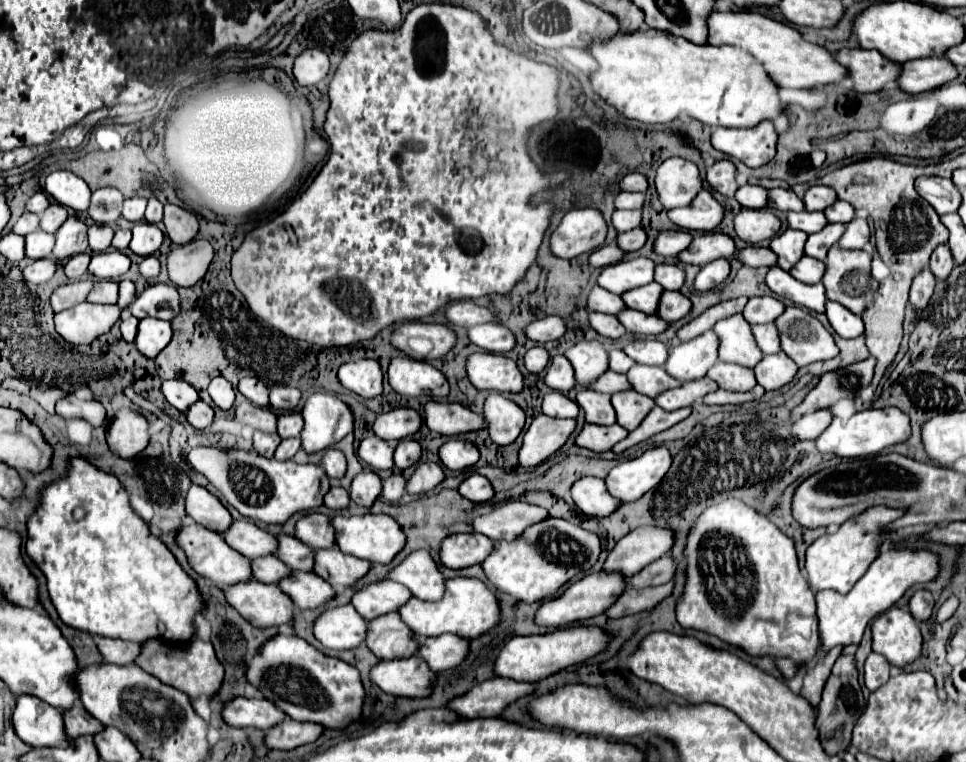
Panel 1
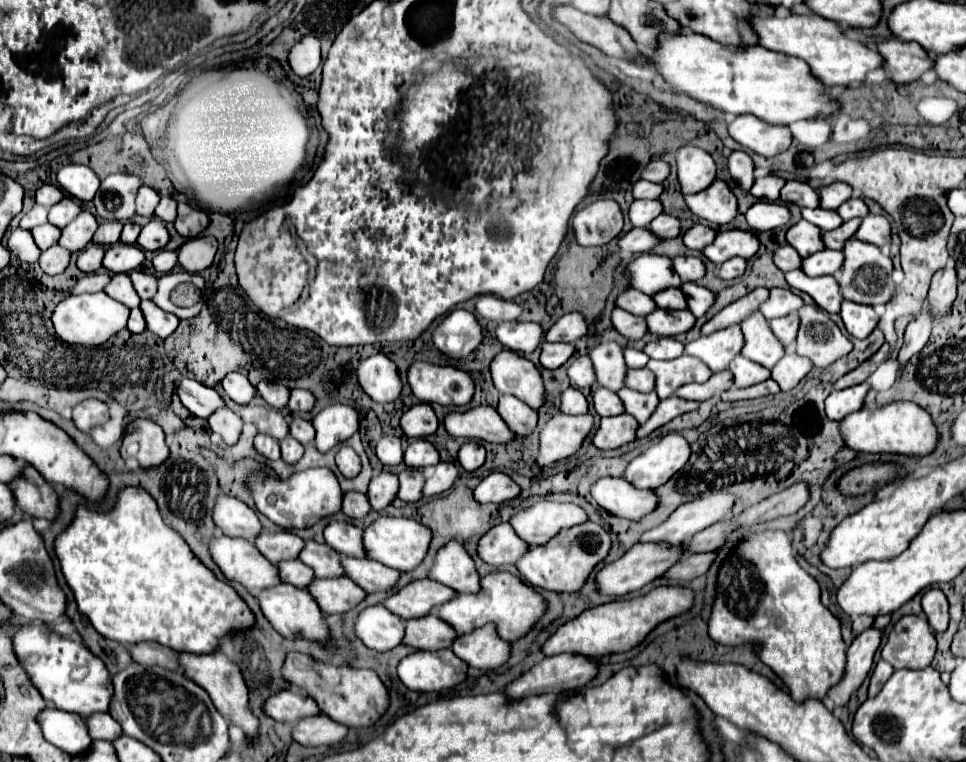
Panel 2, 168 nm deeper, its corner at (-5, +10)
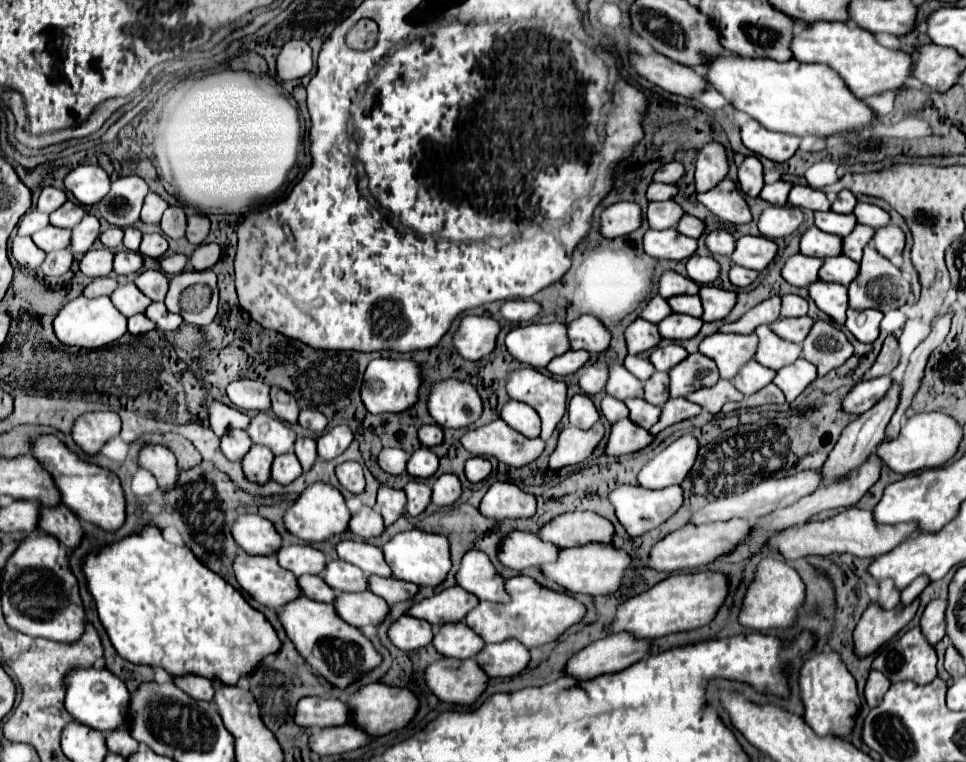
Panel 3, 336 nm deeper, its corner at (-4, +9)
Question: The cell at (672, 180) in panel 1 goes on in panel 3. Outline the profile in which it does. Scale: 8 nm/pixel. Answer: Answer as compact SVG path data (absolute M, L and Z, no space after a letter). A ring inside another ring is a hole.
M708 142L696 156L696 190L708 192L728 174L728 154L720 142Z

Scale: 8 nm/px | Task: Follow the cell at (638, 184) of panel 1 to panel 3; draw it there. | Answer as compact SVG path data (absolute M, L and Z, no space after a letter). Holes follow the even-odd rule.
M668 162L654 174L654 180L664 184L670 184L670 182L676 184L682 176L684 176L684 166L680 162Z

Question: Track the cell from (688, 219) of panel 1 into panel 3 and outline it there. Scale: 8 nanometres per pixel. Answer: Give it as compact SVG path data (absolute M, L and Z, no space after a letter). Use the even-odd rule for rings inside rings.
M724 178L716 188L710 192L698 194L698 200L720 220L732 222L732 224L748 224L752 222L752 212L742 196L742 192L736 188L736 184L730 178Z

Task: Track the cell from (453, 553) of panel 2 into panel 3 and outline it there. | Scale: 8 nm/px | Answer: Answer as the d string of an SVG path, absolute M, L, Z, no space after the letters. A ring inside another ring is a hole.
M468 550L462 558L462 566L458 572L458 584L476 594L480 600L490 602L508 602L510 596L504 588L504 578L498 574L490 558L480 550Z

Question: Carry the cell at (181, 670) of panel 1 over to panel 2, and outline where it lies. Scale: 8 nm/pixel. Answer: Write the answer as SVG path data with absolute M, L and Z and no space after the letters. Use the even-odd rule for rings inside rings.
M213 651L213 653L205 653L205 655L193 655L193 653L177 653L179 657L179 665L181 669L185 671L185 677L189 677L191 681L195 681L199 687L203 687L213 705L219 709L219 713L225 713L231 717L231 723L241 727L249 737L257 735L257 717L249 711L247 707L247 687L245 687L245 681L241 677L241 671L239 667L229 661L229 657L221 651Z

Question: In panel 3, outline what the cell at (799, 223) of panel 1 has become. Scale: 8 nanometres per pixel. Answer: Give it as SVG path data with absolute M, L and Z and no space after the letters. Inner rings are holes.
M814 212L814 218L816 218L816 226L822 230L822 232L828 232L828 234L836 234L836 236L848 236L854 226L858 224L856 222L856 216L854 214L836 214L836 212Z

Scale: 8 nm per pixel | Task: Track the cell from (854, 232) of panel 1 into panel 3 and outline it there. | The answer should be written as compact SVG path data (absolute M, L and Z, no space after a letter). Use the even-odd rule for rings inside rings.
M884 226L876 230L876 236L872 238L872 246L884 256L884 258L892 258L896 254L902 254L906 244L906 236L898 226Z

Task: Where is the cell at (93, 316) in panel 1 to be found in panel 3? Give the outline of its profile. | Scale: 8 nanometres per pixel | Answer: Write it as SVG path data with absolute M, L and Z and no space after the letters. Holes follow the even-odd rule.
M78 296L60 310L60 314L54 320L54 332L56 332L58 340L66 346L100 348L100 346L106 346L106 344L118 340L122 334L126 334L126 316L120 316L120 312L116 312L114 304L110 302L108 296L100 296L96 300Z

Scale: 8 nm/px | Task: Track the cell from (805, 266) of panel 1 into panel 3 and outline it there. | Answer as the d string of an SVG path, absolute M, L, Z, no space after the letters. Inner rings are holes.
M840 254L838 258L826 258L824 266L820 268L820 280L844 284L848 286L860 272L860 266L854 260L848 260L848 256Z

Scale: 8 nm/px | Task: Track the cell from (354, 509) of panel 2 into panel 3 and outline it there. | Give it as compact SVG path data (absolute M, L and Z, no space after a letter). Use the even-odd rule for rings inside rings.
M364 506L362 512L352 516L350 530L360 538L376 538L386 530L386 526L384 526L384 520L382 520L380 512Z

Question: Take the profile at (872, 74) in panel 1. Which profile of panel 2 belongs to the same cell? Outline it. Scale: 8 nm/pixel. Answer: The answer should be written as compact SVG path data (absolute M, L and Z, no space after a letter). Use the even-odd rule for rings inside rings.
M885 39L879 43L879 53L893 83L911 83L933 67L931 55L919 43Z

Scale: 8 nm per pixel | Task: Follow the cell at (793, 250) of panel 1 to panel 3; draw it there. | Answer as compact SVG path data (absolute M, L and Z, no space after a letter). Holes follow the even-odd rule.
M814 226L802 236L800 252L804 256L816 256L816 258L840 256L842 254L842 238L840 236L828 236L826 232L820 232Z

